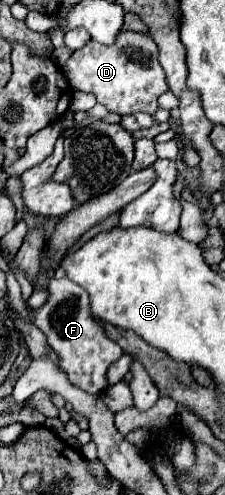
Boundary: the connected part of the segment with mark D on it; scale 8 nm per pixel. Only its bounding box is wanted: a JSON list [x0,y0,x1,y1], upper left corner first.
[62,32,168,116]

